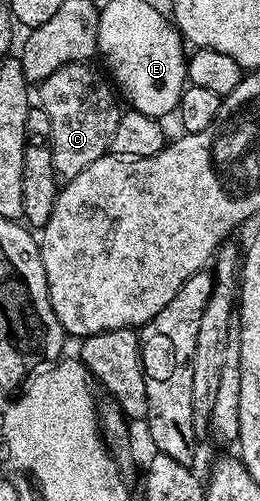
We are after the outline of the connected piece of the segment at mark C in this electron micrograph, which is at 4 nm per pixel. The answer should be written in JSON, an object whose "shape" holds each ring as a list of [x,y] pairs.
{"shape":[[[74,61],[53,71],[53,75],[37,85],[38,104],[47,116],[45,127],[51,131],[49,146],[55,176],[64,182],[81,175],[89,163],[97,163],[97,159],[108,156],[113,131],[117,131],[121,112],[120,98],[112,82],[102,72],[99,74],[93,66],[91,63]]]}

